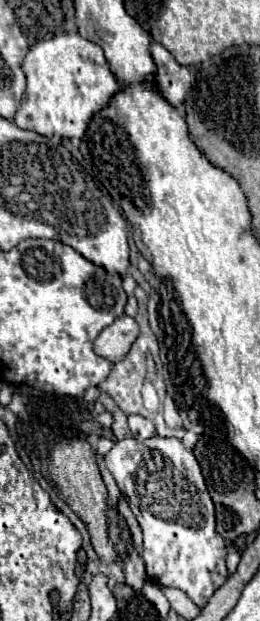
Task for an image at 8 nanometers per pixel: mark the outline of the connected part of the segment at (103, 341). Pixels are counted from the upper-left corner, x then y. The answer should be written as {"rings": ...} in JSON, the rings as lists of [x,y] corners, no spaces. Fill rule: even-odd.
{"rings":[[[124,314],[98,334],[98,338],[94,340],[94,352],[106,358],[108,362],[120,362],[128,354],[138,334],[140,334],[138,322]]]}

